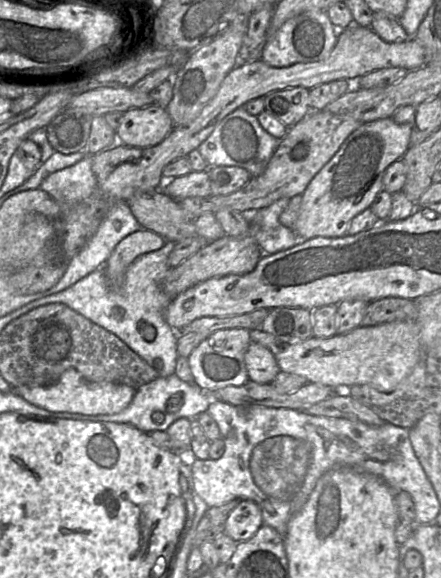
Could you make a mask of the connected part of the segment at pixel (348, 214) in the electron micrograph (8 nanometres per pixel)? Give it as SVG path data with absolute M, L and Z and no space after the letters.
M391 117L363 123L343 142L336 154L313 177L304 193L293 231L301 239L314 237L335 238L347 234L351 220L370 208L376 195L383 190L385 170L395 161L402 159L410 147L411 126L398 124Z

